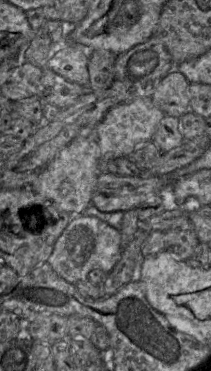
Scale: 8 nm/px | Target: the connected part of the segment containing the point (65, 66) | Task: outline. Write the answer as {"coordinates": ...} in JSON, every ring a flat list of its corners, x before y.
{"coordinates":[[69,44,49,58,45,68,66,80,89,87,88,61,93,49,81,44]]}

